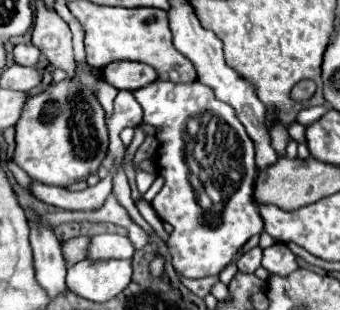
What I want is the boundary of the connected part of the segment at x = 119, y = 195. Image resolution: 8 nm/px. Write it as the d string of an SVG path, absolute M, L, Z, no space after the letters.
M118 169L116 171L116 177L114 177L114 197L118 199L118 203L128 211L128 215L130 215L130 219L136 223L136 225L140 225L148 235L150 233L154 233L154 229L142 219L142 215L138 213L138 209L136 209L136 205L134 205L134 199L130 197L130 187L128 187L128 179L126 179L126 175L124 175L124 171L122 169Z

